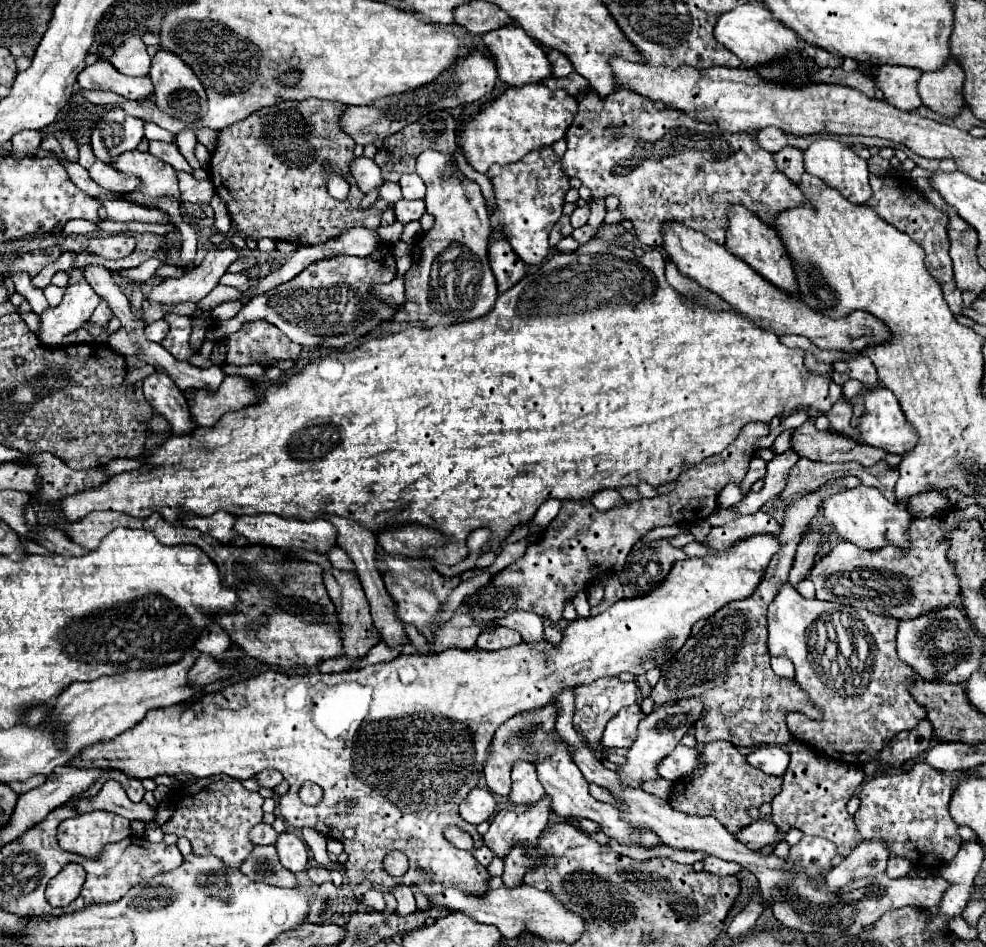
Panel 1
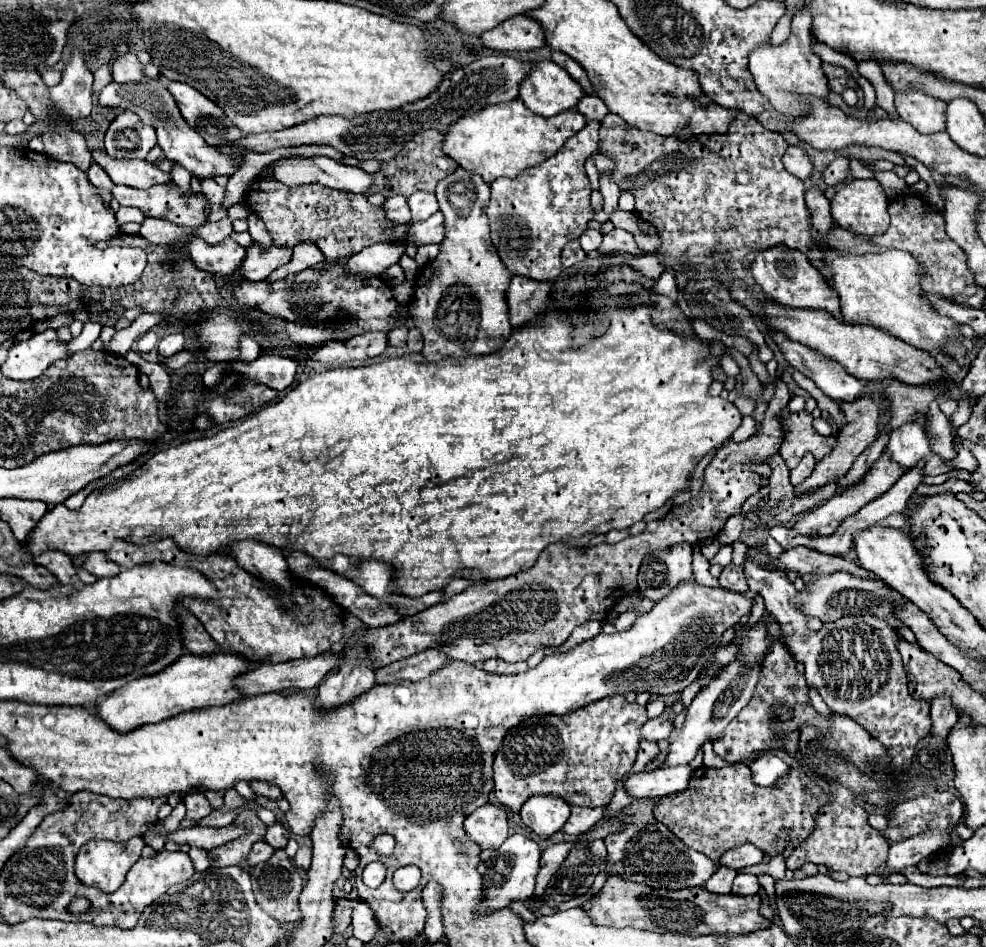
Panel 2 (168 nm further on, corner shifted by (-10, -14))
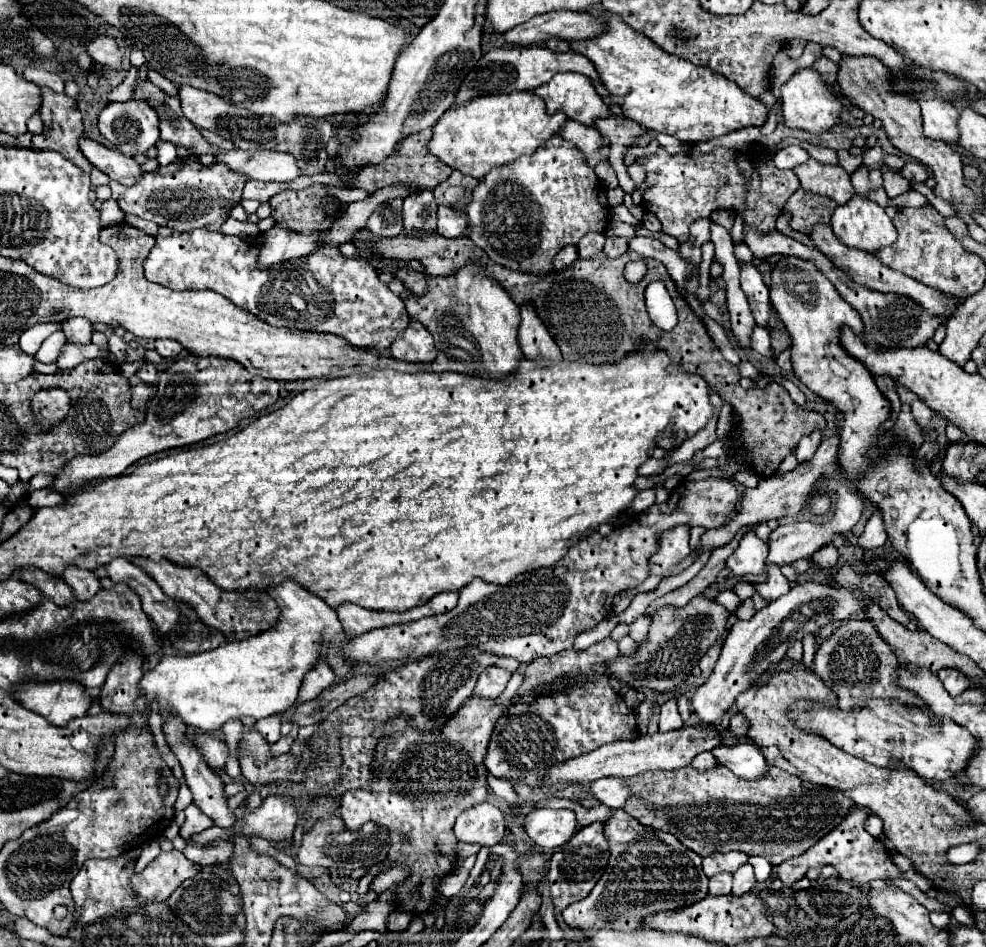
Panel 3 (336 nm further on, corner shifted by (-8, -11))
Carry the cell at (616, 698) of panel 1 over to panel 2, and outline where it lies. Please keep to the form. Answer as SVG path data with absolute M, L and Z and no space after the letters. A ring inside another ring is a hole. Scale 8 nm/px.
M611 696L611 698L603 698L603 700L597 700L585 708L579 708L571 714L565 714L565 716L539 716L539 718L531 718L531 720L523 720L519 726L515 726L511 732L507 732L507 736L503 738L503 744L501 748L497 750L495 754L495 764L493 764L493 780L495 780L495 796L497 800L509 808L511 812L519 812L519 808L523 806L523 802L533 796L533 794L543 794L543 792L551 792L555 788L555 794L559 794L561 798L565 798L569 804L575 804L575 806L589 806L589 808L595 808L595 806L607 806L613 798L613 792L615 792L615 780L619 780L629 768L631 764L635 762L635 756L637 756L637 748L639 748L639 740L641 740L641 734L639 734L639 728L641 724L647 720L647 712L645 712L645 706L637 704L637 702L627 702L623 696Z

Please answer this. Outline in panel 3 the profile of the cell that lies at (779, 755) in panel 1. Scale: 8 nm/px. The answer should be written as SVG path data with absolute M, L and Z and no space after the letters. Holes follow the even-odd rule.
M741 743L741 745L721 745L713 749L713 755L717 757L719 765L725 765L731 769L737 777L743 779L757 779L767 773L769 765L761 751L753 743Z

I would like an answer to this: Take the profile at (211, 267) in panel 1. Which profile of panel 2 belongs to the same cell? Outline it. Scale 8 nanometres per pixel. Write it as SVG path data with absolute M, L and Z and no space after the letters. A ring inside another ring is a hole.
M251 244L247 248L247 258L239 268L239 276L245 280L265 280L277 266L283 266L291 260L293 252L289 248L271 246L269 250L261 250L259 246Z

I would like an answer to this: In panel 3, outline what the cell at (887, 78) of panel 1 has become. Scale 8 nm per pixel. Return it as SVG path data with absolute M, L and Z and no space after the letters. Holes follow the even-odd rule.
M921 99L919 101L921 111L923 111L923 129L929 139L939 139L939 141L953 141L957 143L957 137L961 135L957 129L957 117L961 109L949 105L947 101L941 99Z

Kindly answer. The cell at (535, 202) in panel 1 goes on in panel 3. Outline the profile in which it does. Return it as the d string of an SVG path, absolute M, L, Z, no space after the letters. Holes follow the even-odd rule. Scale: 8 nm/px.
M553 135L553 137L551 137L549 141L545 141L533 155L523 155L523 157L519 157L517 161L513 161L513 163L509 163L509 165L495 167L495 169L491 169L485 177L479 179L479 185L477 185L477 189L473 191L473 201L467 205L469 239L471 239L477 247L485 249L485 253L487 253L487 257L489 257L491 261L495 261L495 263L499 263L499 265L503 265L503 267L507 267L507 269L521 271L521 273L533 273L533 275L545 275L545 273L551 271L553 257L555 257L565 245L577 245L579 239L581 239L583 235L591 233L591 231L595 231L595 233L603 233L603 231L605 231L605 227L607 227L609 221L611 221L611 207L609 207L609 201L607 201L607 207L605 207L605 205L601 207L601 203L597 201L597 199L601 199L601 193L603 193L601 181L599 181L599 177L595 175L595 171L593 171L589 165L585 165L585 155L583 155L573 143L565 141L565 139L559 137L559 135Z

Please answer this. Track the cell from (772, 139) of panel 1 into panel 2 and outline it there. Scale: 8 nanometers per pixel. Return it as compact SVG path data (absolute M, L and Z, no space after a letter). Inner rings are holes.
M789 146L787 148L787 152L783 156L783 164L785 164L787 172L791 172L793 176L797 176L801 180L805 180L813 170L813 164L811 164L809 156L799 146Z

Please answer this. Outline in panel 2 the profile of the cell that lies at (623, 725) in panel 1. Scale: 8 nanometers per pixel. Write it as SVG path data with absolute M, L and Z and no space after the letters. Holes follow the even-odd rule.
M659 716L659 718L651 718L647 720L643 726L641 726L641 736L645 740L653 740L653 742L659 742L663 738L667 738L671 734L671 728L673 724L665 718L665 716Z

